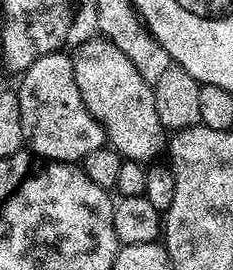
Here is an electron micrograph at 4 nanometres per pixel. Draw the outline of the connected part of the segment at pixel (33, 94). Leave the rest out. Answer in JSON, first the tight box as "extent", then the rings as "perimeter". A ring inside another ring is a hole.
{"extent":[16,51,107,163],"perimeter":[[[59,51],[44,55],[21,74],[19,81],[22,82],[16,85],[20,127],[22,140],[35,157],[78,163],[88,151],[96,151],[107,144],[106,132],[84,107],[74,83],[74,64],[64,54]]]}

